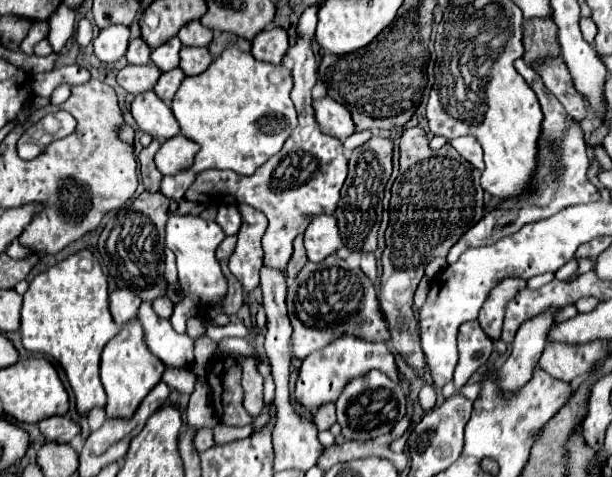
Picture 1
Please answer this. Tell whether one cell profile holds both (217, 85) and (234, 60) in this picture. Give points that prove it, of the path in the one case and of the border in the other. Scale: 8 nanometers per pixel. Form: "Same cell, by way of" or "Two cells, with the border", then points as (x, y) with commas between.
Same cell, by way of (219, 83)

